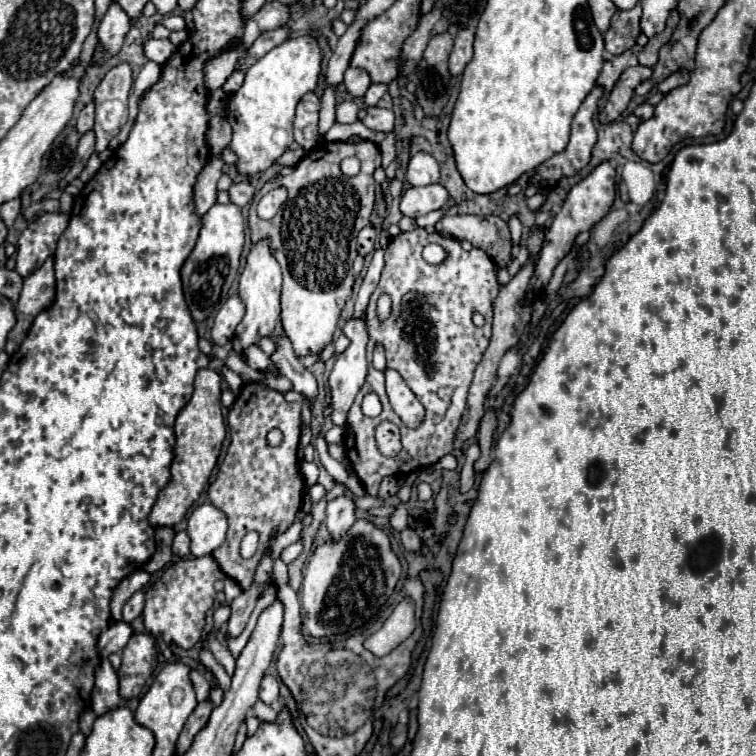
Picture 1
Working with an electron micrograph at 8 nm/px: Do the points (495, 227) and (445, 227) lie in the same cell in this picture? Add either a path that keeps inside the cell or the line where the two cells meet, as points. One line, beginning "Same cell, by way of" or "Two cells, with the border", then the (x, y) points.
Same cell, by way of (470, 223)

